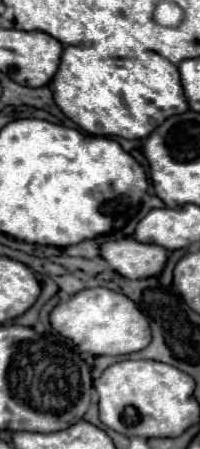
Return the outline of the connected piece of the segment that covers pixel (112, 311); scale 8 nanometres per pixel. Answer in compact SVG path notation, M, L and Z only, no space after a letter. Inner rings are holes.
M100 286L80 290L68 300L60 300L50 312L50 324L58 334L70 338L82 352L90 352L92 356L122 356L138 352L152 340L148 320L136 304L120 292Z

